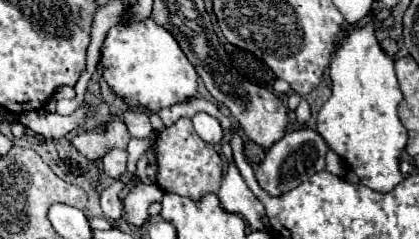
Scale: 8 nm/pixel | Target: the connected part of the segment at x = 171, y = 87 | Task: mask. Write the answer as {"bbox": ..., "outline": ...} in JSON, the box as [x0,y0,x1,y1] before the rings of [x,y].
{"bbox":[103,18,197,112],"outline":[[[147,18],[145,22],[123,26],[115,24],[103,42],[103,76],[113,92],[125,100],[127,106],[145,106],[159,112],[165,106],[187,102],[197,96],[197,72],[187,60],[177,40],[163,28]]]}

